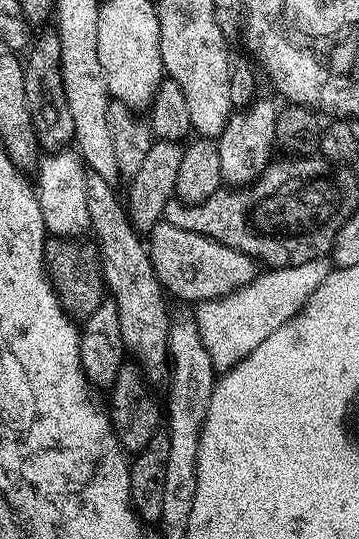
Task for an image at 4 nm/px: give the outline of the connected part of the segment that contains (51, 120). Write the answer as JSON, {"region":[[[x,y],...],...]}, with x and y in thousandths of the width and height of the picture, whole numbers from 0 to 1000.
{"region":[[[134,48],[123,61],[97,69],[95,80],[75,91],[64,106],[67,158],[72,160],[72,189],[89,213],[89,234],[106,256],[109,273],[128,282],[175,276],[195,260],[192,249],[206,241],[206,219],[195,219],[195,197],[184,189],[167,150],[167,102],[173,78],[167,61],[153,50]]]}

